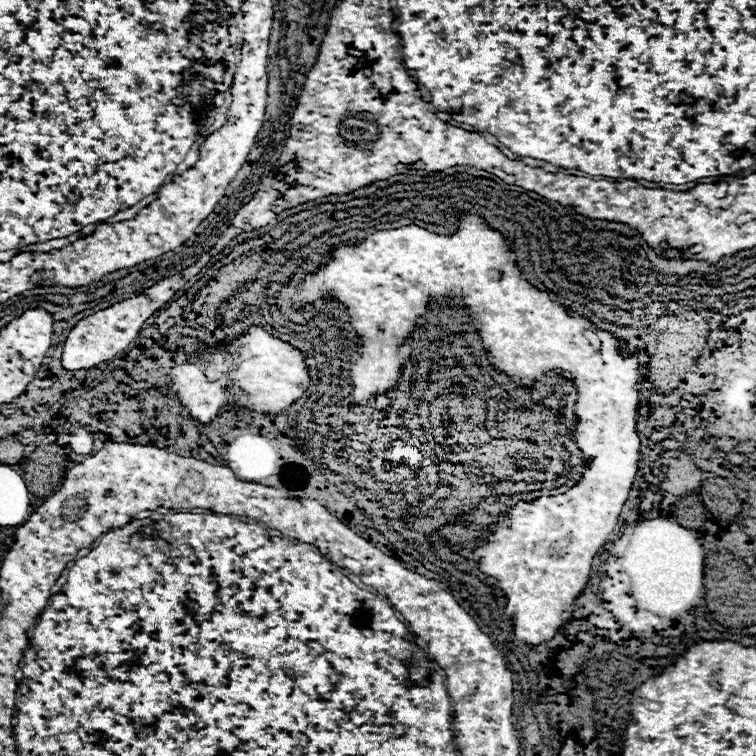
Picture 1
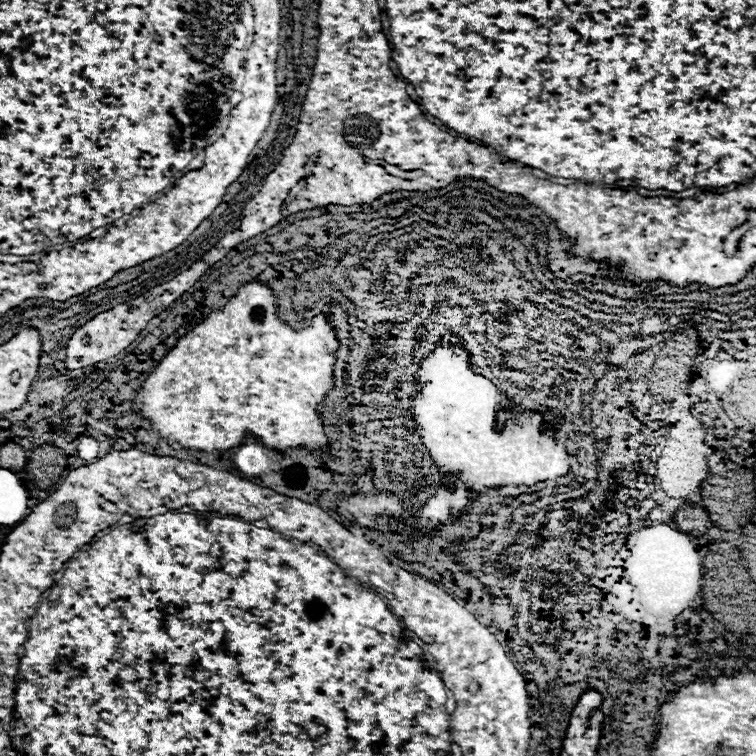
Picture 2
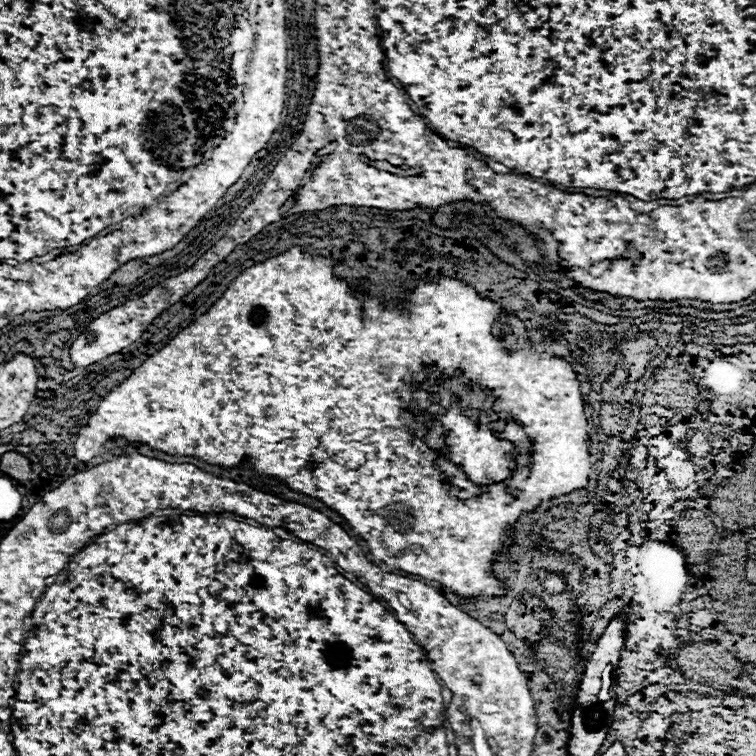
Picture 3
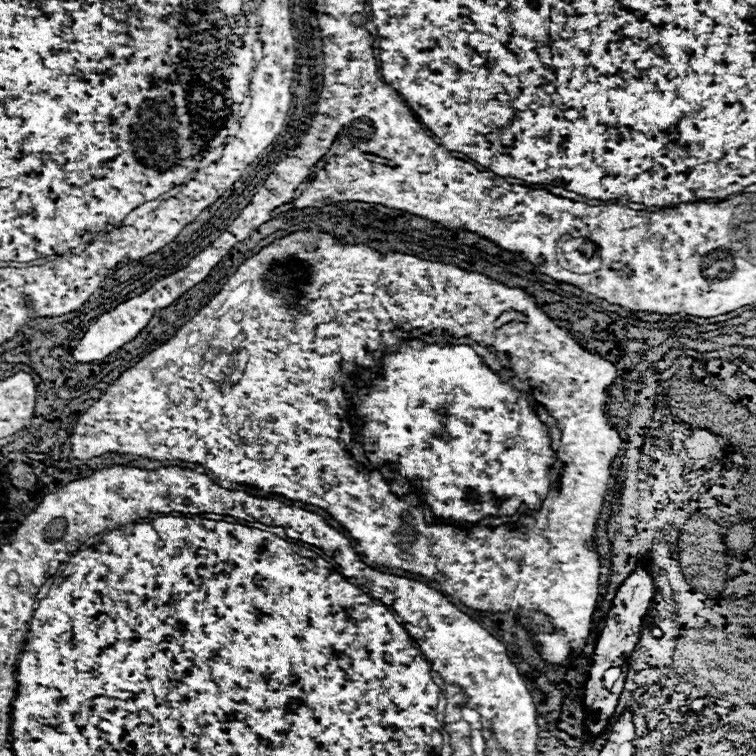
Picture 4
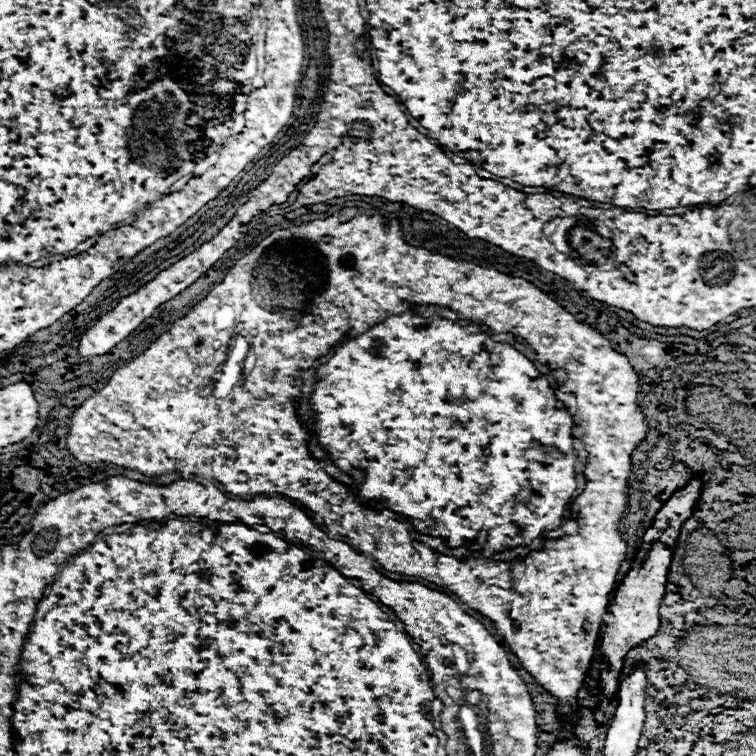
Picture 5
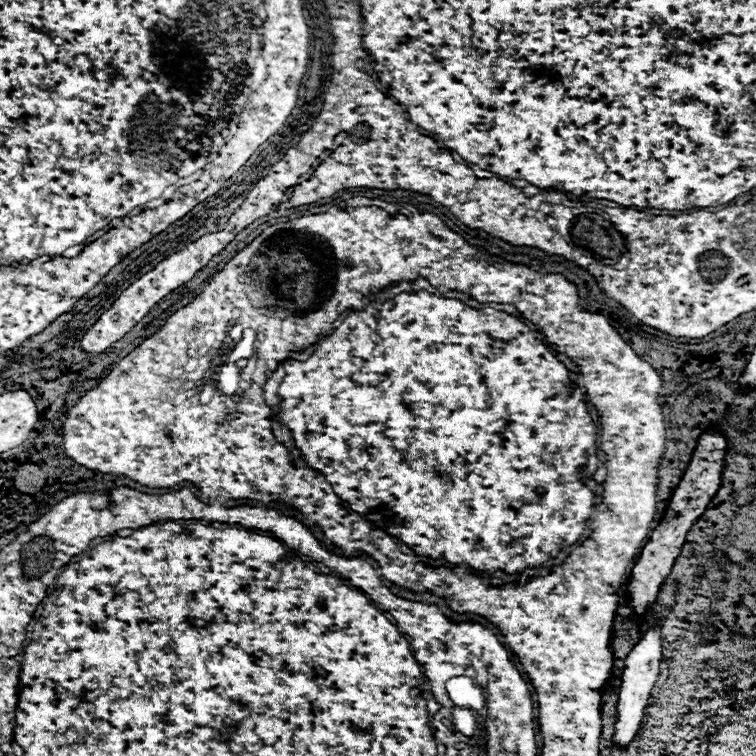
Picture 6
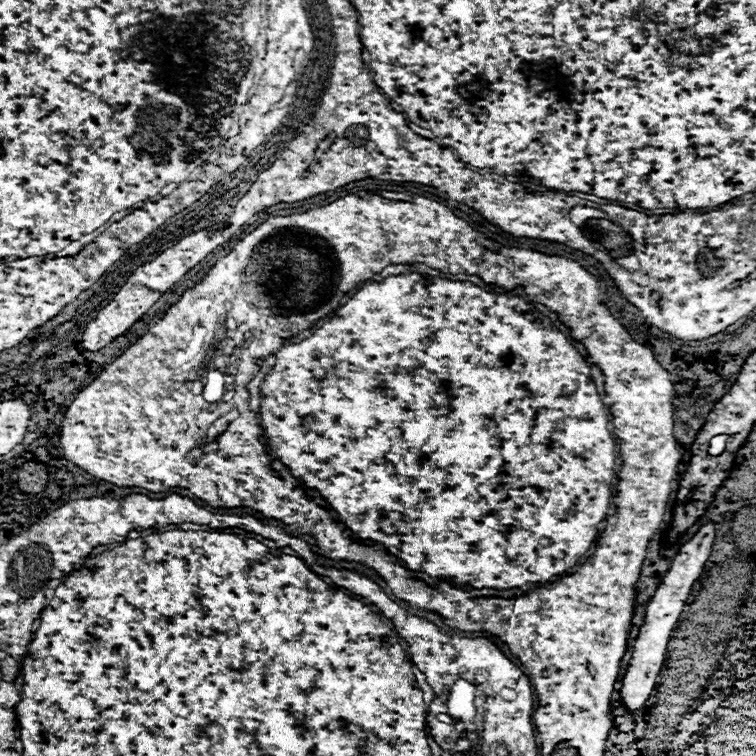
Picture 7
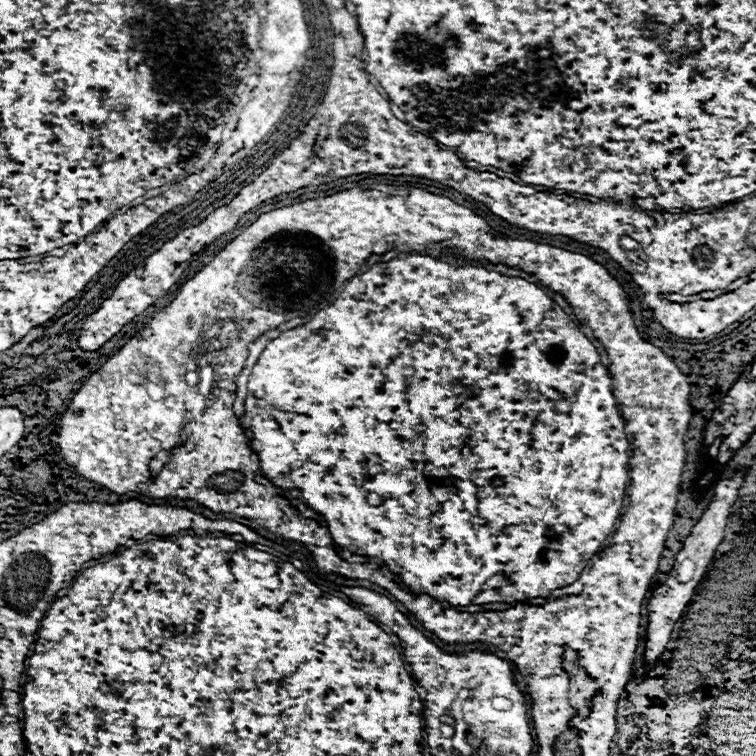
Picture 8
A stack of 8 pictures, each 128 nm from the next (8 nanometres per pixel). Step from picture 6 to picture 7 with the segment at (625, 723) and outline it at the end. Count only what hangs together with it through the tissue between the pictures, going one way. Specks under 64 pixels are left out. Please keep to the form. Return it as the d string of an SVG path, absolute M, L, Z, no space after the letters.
M714 522L702 524L702 528L684 546L680 546L678 554L674 556L674 562L672 562L670 572L664 576L662 584L658 586L658 590L654 592L652 600L646 606L644 624L642 624L640 634L636 638L630 666L628 666L628 670L626 670L624 678L622 678L622 700L632 710L644 706L646 698L650 696L650 692L652 692L652 688L656 684L656 676L658 676L658 672L660 672L660 668L664 664L664 654L666 654L666 646L668 646L668 640L670 640L670 632L678 624L678 618L680 618L680 614L682 614L682 610L686 606L688 596L690 596L692 584L704 572L704 564L706 564L706 560L710 556L714 538L716 538Z

